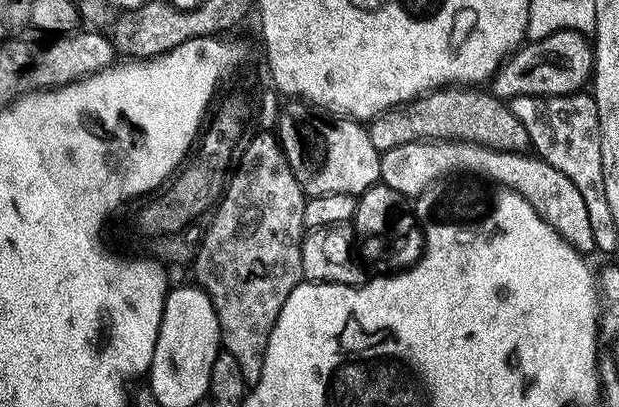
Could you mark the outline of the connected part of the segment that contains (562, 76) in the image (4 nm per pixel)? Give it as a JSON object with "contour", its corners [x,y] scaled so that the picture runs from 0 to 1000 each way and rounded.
{"contour":[[[903,76],[837,115],[796,184],[793,224],[817,248],[840,233],[929,233],[953,201],[956,179],[956,103],[935,79]]]}

